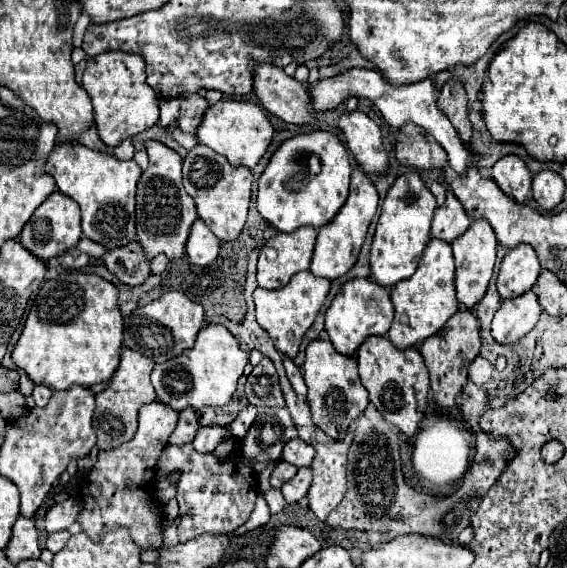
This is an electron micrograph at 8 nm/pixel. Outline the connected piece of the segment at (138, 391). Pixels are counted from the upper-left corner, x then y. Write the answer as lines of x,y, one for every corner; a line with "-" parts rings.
132,349
122,351
120,367
110,379
110,385
96,395
96,411
94,411
92,425
96,427
96,437
98,437
96,445
100,449
118,447
134,437
136,427
138,427
138,409
156,399
156,393
150,383
152,367
154,367
154,361
150,357
134,353

